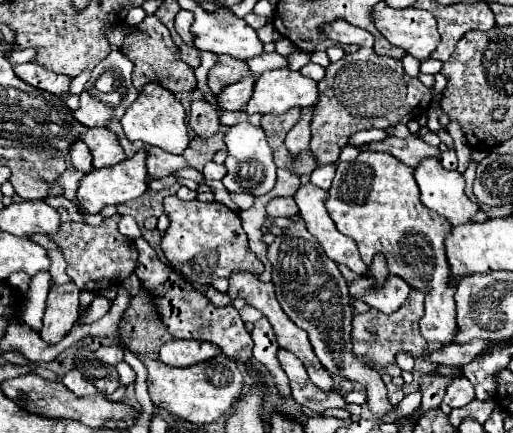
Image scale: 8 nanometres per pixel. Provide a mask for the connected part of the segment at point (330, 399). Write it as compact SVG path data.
M280 349L278 361L290 379L294 401L300 403L302 407L308 407L308 409L320 413L320 411L326 411L330 407L344 407L346 405L346 401L340 393L326 395L326 391L320 391L318 387L314 387L304 365L296 359L296 355L290 355L290 351Z

